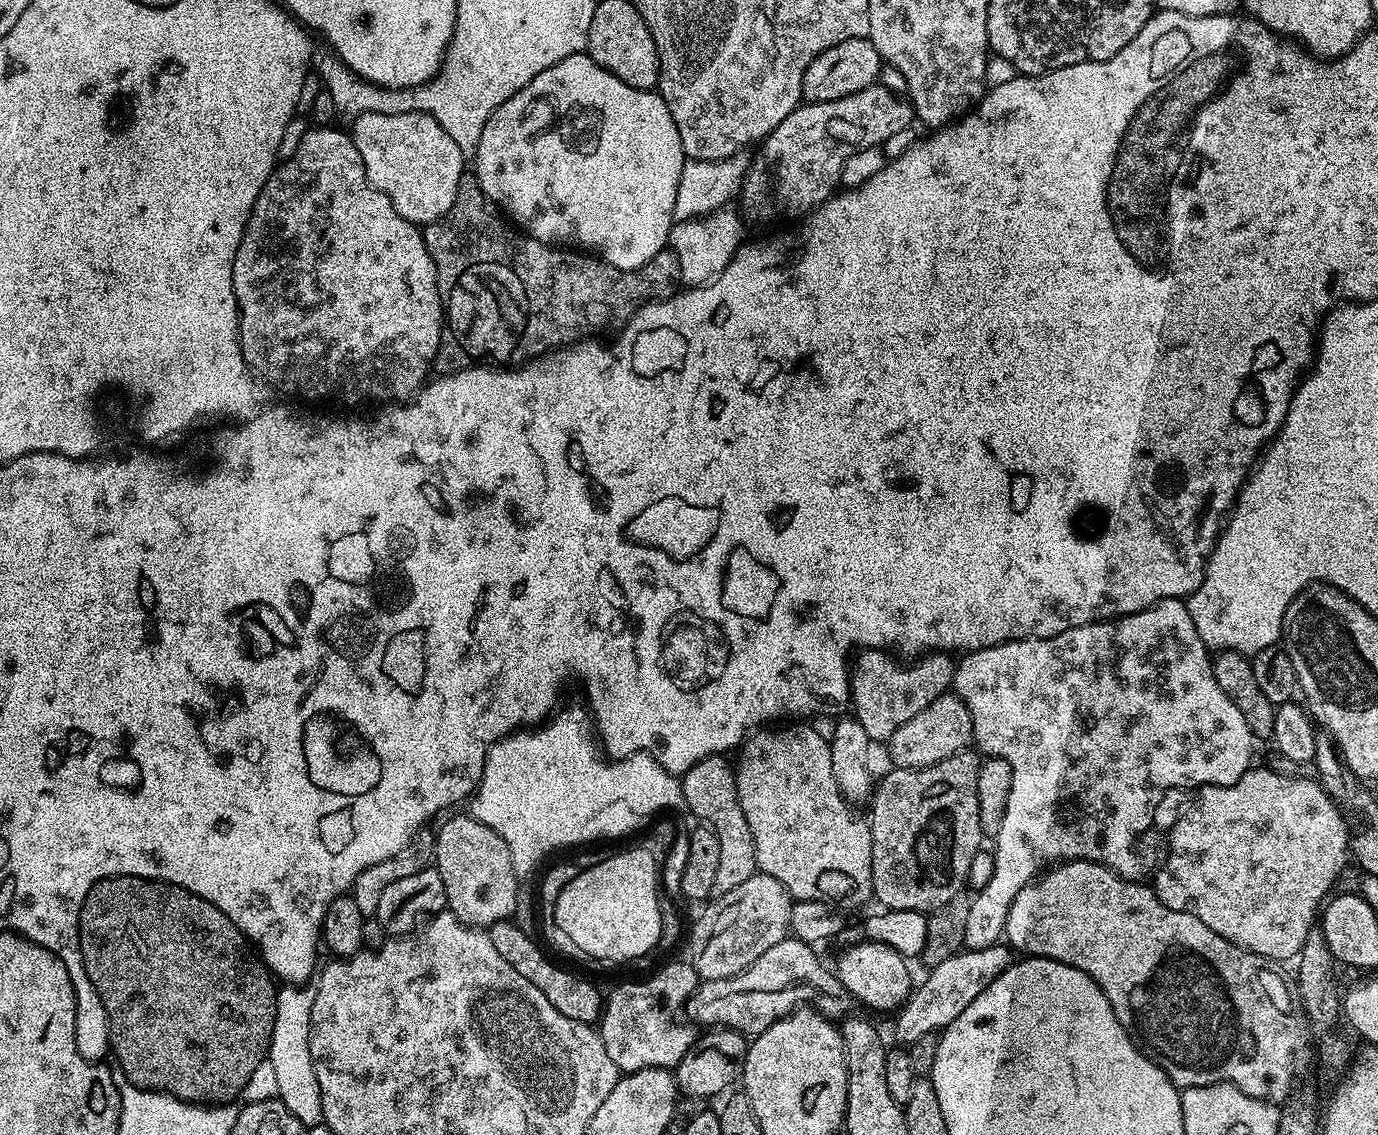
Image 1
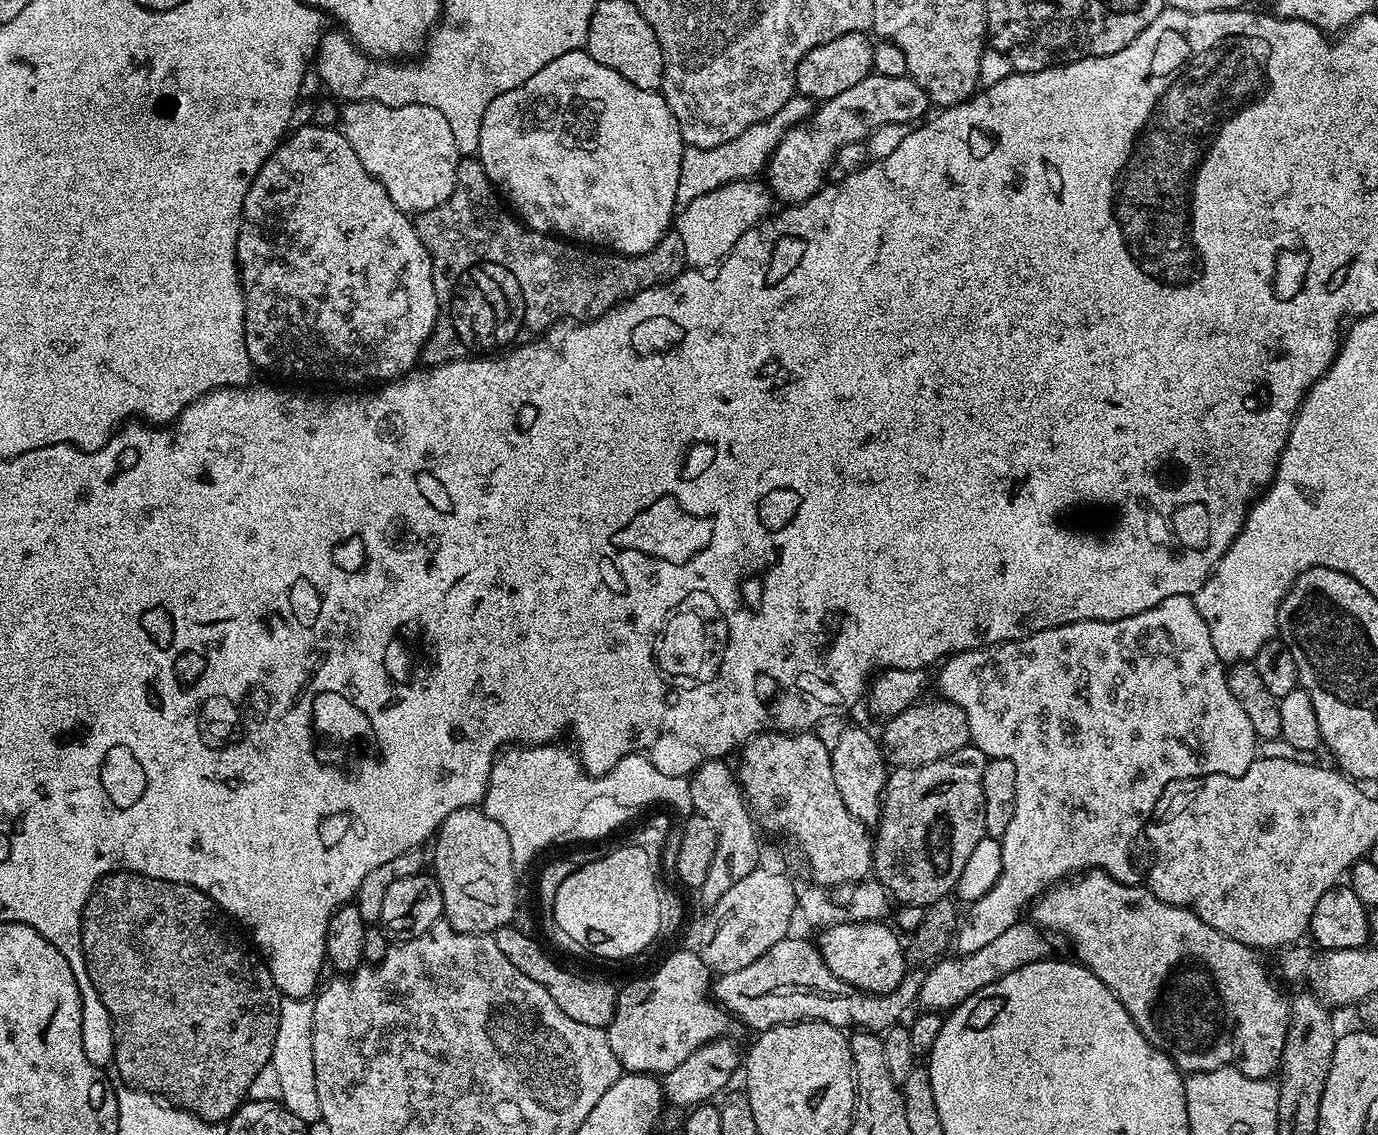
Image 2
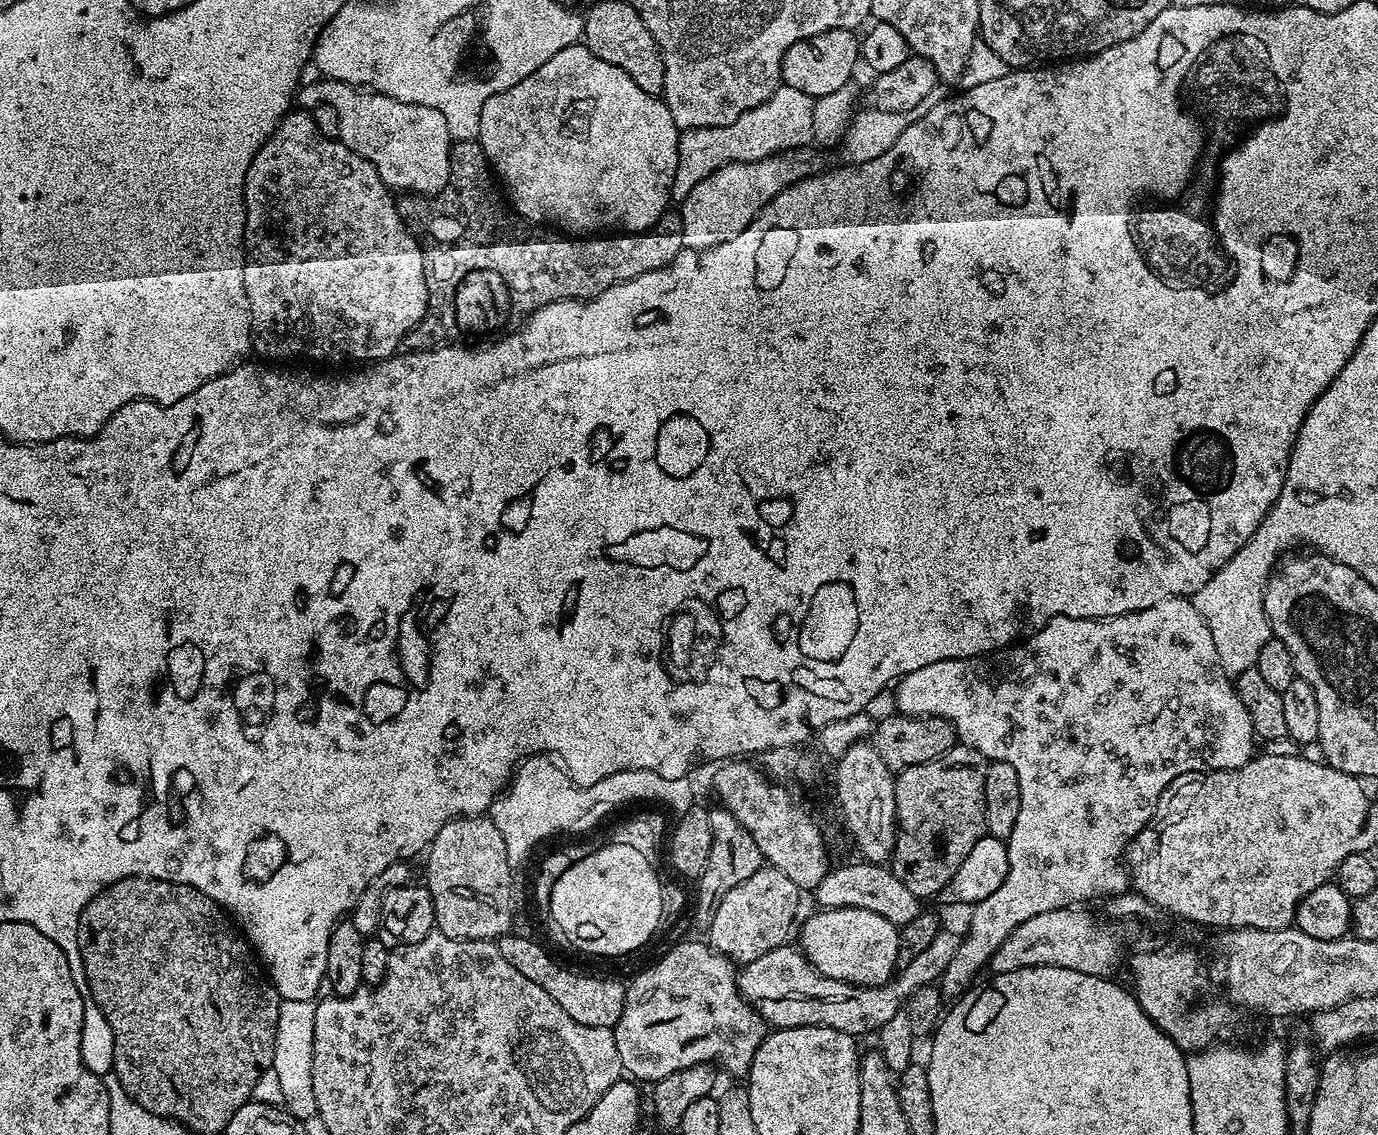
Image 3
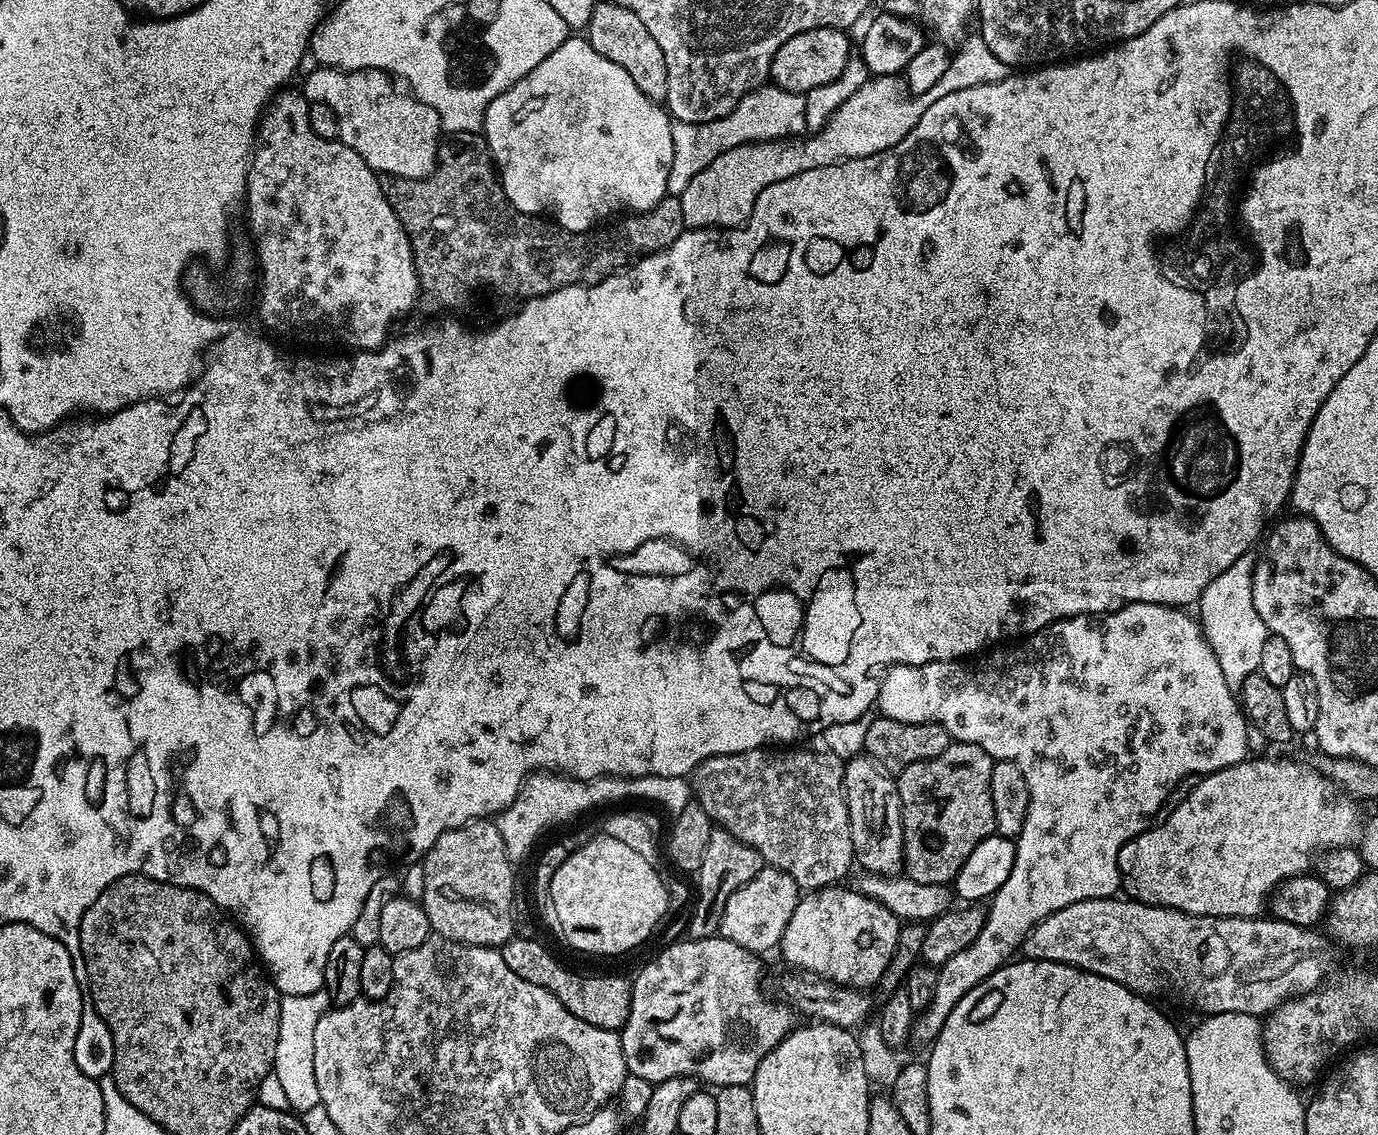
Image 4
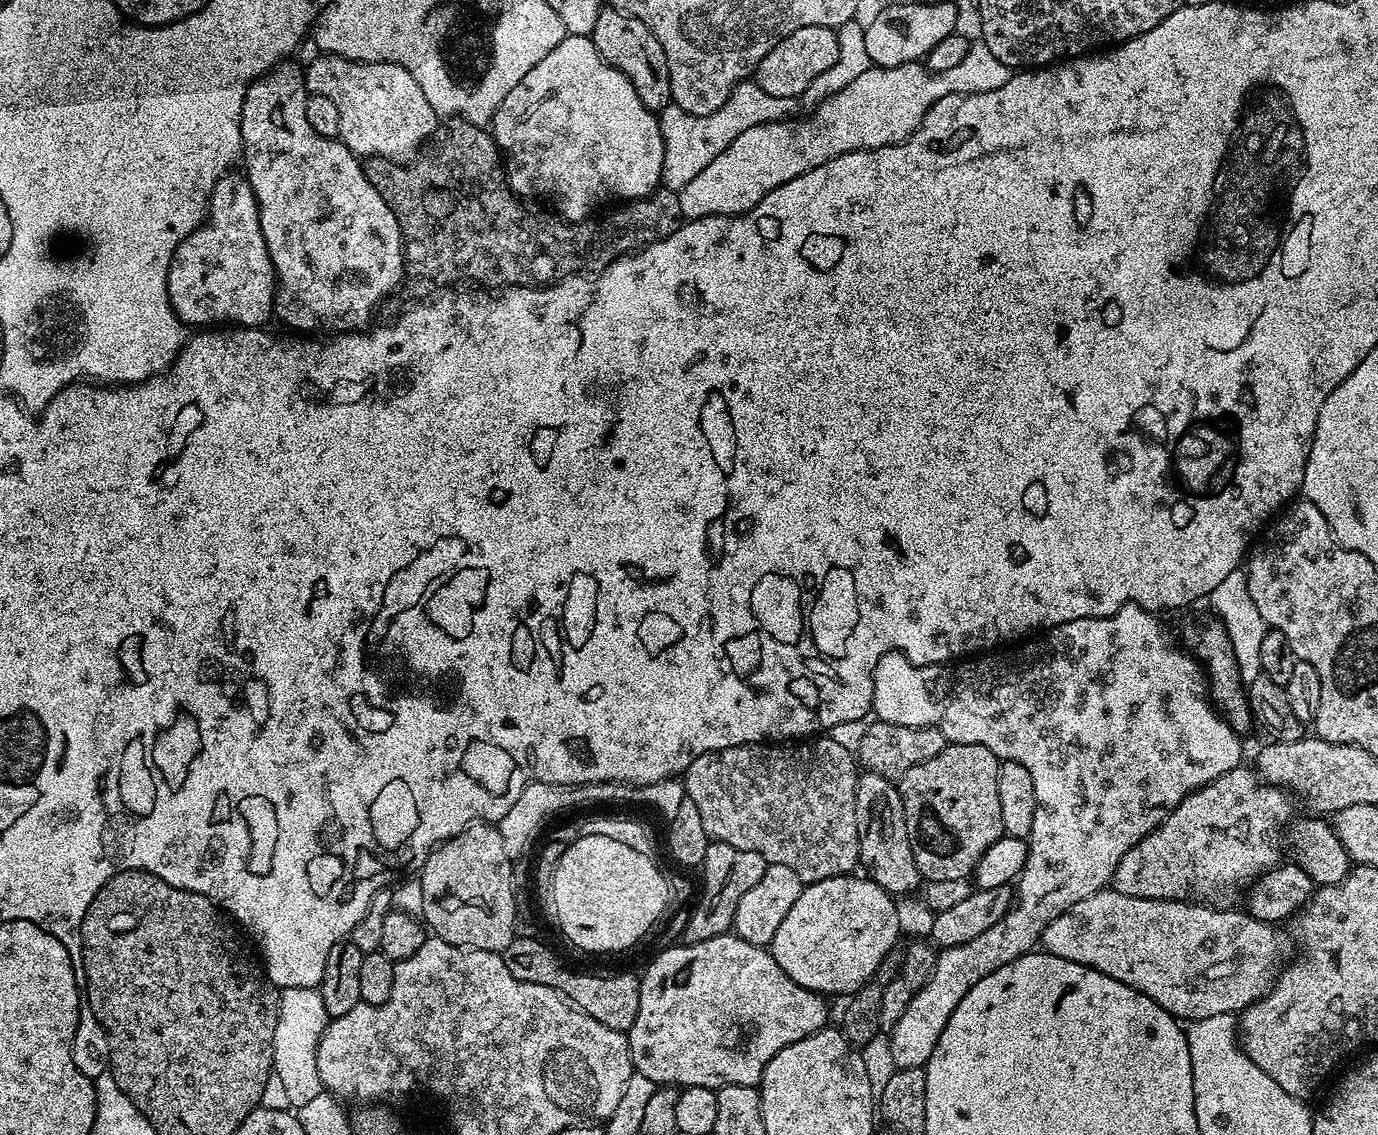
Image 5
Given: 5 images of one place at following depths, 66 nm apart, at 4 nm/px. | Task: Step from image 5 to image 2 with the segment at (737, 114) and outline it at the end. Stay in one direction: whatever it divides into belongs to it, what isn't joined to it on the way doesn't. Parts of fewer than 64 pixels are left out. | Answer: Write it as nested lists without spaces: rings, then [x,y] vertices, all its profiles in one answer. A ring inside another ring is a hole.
[[[792,95],[770,118],[750,126],[750,130],[742,130],[738,138],[713,148],[685,147],[682,154],[682,170],[678,174],[677,205],[683,206],[694,202],[694,198],[702,198],[710,194],[710,190],[718,190],[735,180],[748,180],[761,175],[768,167],[768,160],[774,154],[778,142],[791,128],[805,123],[814,111],[814,101],[809,96]]]

